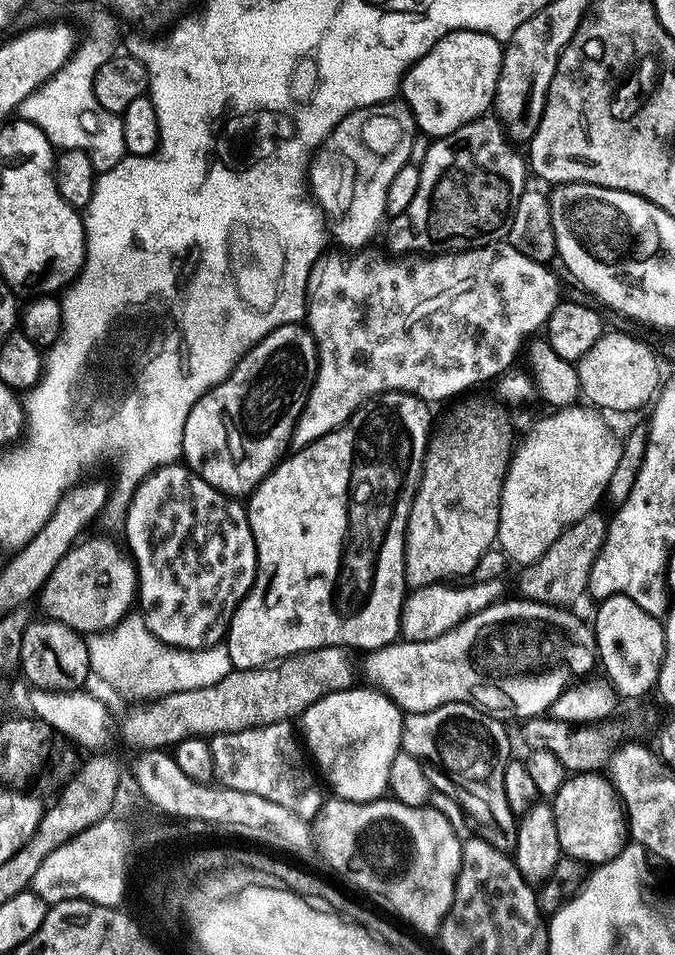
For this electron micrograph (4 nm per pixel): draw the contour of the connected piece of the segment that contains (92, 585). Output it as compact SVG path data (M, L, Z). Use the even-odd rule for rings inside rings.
M93 540L79 543L70 549L67 554L54 566L50 578L44 584L38 593L40 608L45 617L49 620L57 620L66 626L70 626L76 632L81 634L95 634L105 627L106 620L106 600L104 598L104 574L101 568L104 564L104 549L97 545Z

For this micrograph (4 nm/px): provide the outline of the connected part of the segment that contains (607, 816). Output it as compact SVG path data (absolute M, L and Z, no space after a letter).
M596 772L569 775L550 804L561 853L576 862L585 860L591 866L605 864L626 847L626 812L621 797L611 779L600 775Z

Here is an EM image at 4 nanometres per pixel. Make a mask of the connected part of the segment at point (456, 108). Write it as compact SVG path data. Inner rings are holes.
M450 32L404 73L402 100L412 109L421 133L431 138L449 136L493 107L502 55L502 44L495 39L486 32Z

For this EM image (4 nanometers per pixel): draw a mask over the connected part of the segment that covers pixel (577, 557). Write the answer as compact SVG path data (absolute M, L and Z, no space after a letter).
M599 511L588 512L579 522L571 524L562 535L556 539L542 554L542 558L535 560L533 564L525 564L519 569L520 592L523 599L531 600L533 604L551 606L572 606L580 595L585 595L588 587L588 579L592 573L594 562L600 553L600 547L604 544L604 536L608 533L605 517L599 516Z

